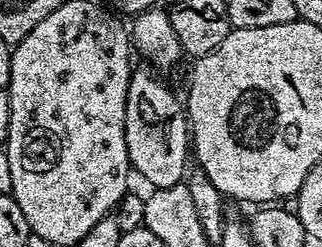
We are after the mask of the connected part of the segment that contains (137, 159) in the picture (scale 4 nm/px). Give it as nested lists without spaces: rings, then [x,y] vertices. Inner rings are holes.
[[[135,69],[126,101],[126,147],[130,165],[151,187],[177,186],[187,177],[188,114],[178,98],[161,82],[153,69]]]

